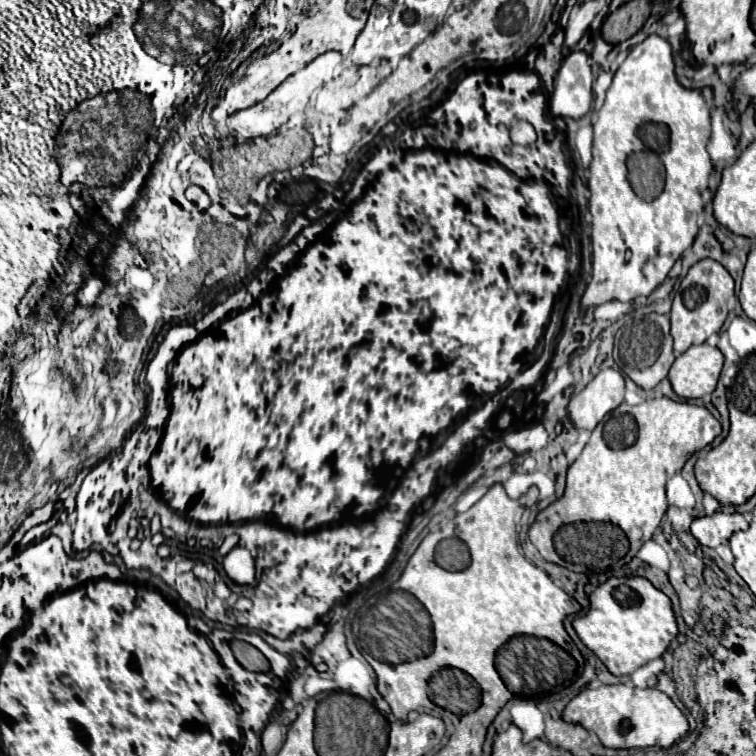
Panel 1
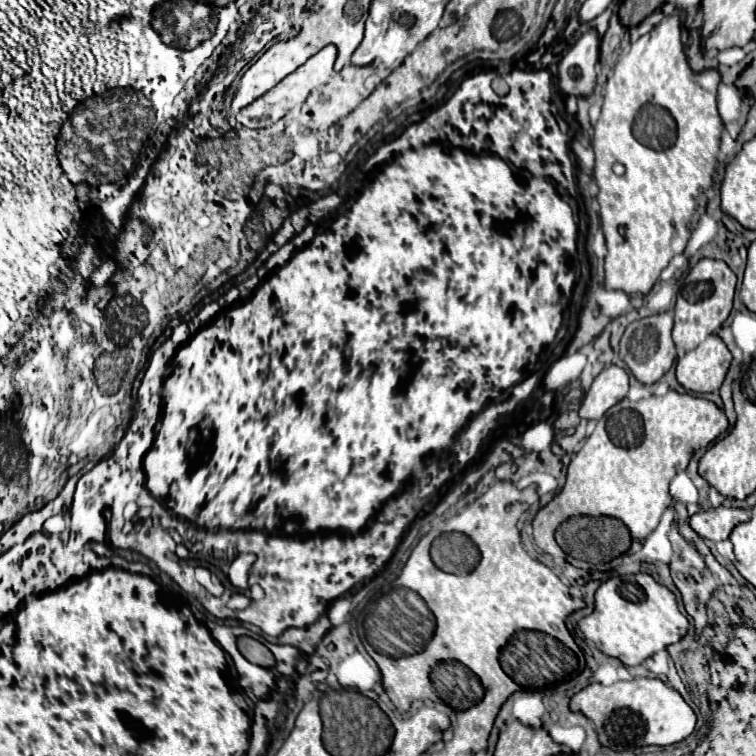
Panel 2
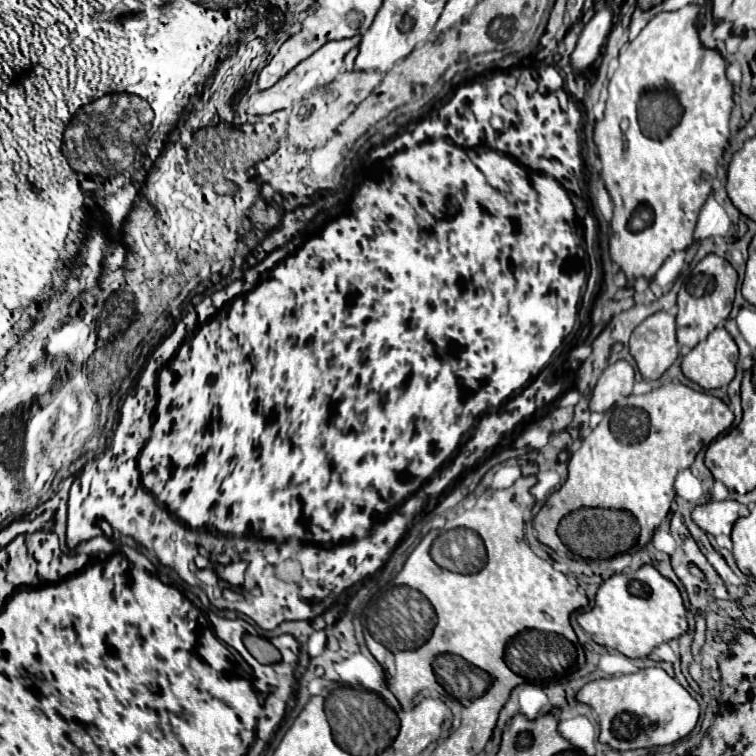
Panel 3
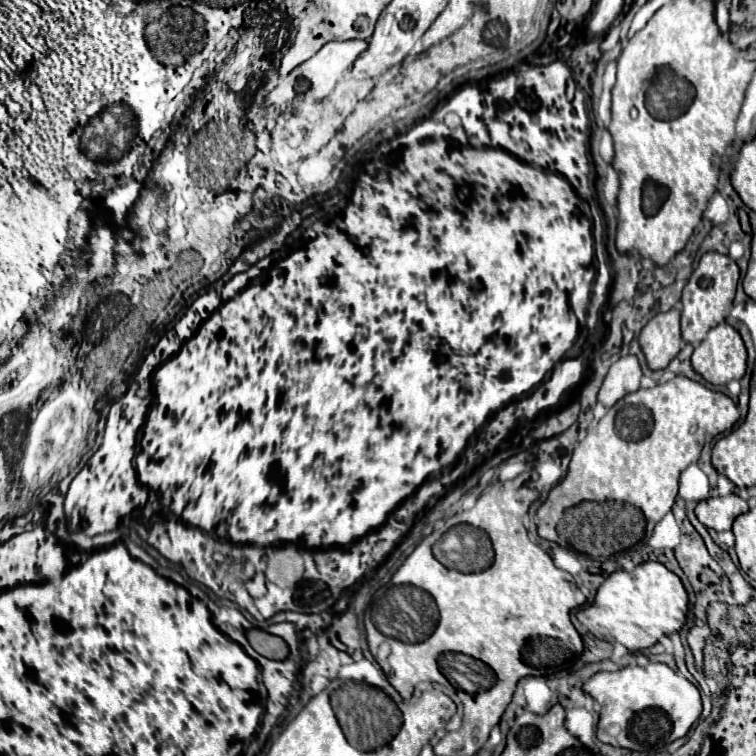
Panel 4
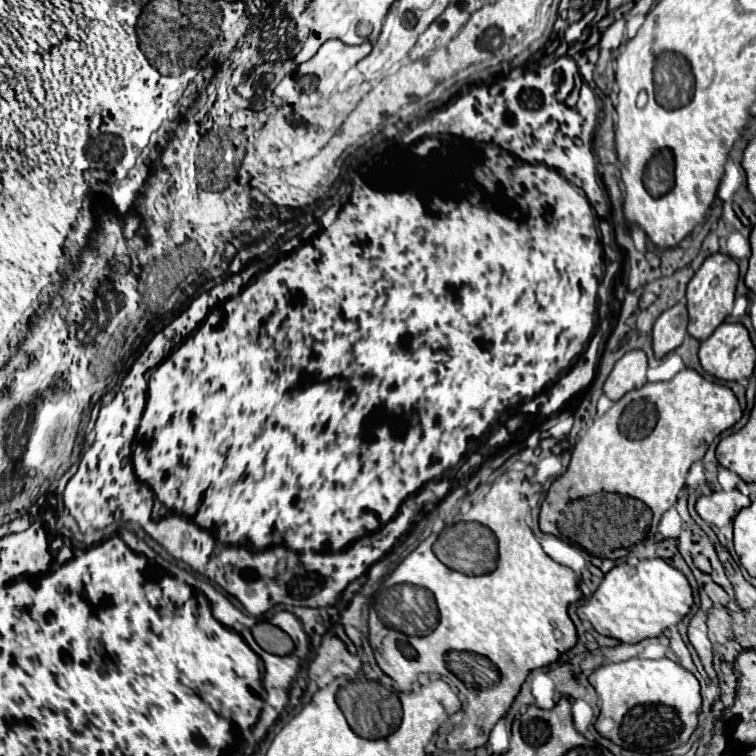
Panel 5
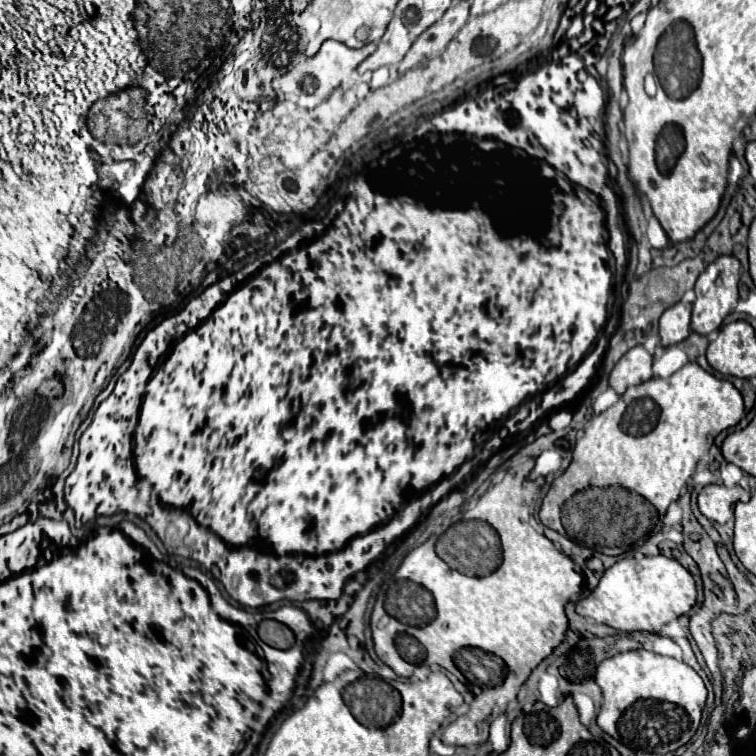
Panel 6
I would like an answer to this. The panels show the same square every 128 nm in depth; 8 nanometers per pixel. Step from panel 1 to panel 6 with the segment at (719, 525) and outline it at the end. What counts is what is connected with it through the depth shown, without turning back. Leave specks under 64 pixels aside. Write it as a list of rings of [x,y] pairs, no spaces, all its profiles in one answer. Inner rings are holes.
[[[710,484],[700,492],[698,508],[710,522],[726,524],[728,520],[734,518],[734,506],[738,502],[748,502],[748,500],[750,494],[740,486],[726,488],[720,484]]]

